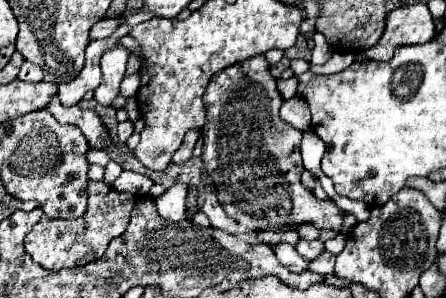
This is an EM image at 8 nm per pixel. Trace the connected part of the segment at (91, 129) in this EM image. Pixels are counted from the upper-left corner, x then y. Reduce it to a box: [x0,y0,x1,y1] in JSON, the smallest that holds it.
[46,96,116,150]

